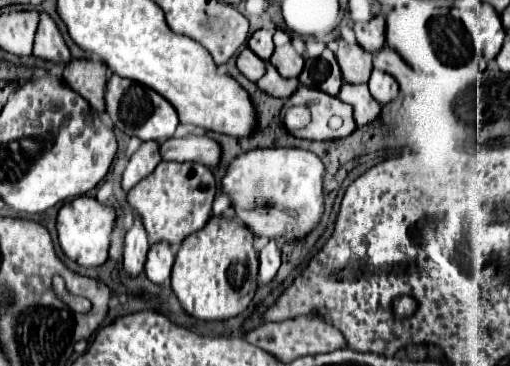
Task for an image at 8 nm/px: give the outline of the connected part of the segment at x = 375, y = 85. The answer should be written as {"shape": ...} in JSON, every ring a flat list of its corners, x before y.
{"shape":[[373,69,371,79,369,79,369,91,371,91,375,101,385,105,385,103,389,103,389,101,393,101,397,97,399,85,389,73,379,73,377,69]]}

